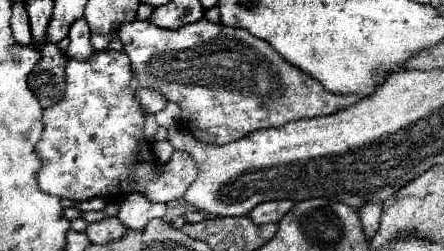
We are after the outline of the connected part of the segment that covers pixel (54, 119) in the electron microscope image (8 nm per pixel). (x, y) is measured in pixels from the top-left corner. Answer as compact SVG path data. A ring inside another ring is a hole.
M120 51L94 53L88 61L66 55L64 99L44 109L44 131L36 145L42 161L36 173L44 193L88 201L94 197L122 197L140 193L152 203L184 197L198 175L198 165L186 151L174 151L166 165L158 165L144 137L144 111L130 89L130 59Z

